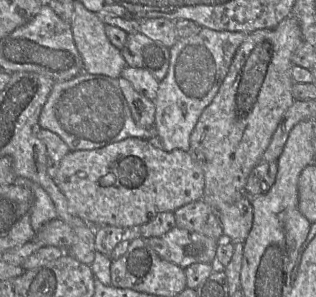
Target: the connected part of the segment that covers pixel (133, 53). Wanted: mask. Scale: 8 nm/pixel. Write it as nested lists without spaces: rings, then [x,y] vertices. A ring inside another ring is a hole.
[[[140,32],[128,34],[121,54],[127,66],[147,70],[158,82],[161,82],[168,73],[169,48]]]

